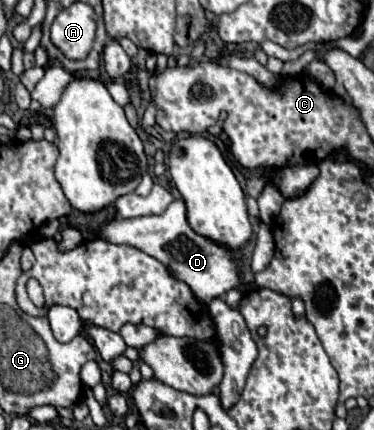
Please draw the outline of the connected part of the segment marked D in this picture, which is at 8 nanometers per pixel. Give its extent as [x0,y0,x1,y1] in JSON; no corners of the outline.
[100,200,246,304]

